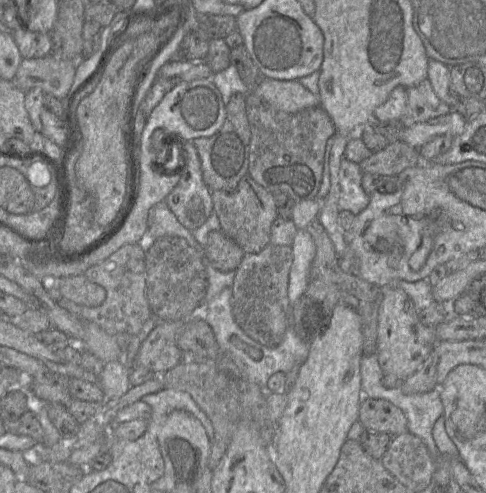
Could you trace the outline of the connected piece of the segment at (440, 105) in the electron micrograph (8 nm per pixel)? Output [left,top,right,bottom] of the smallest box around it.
[399,79,452,128]

